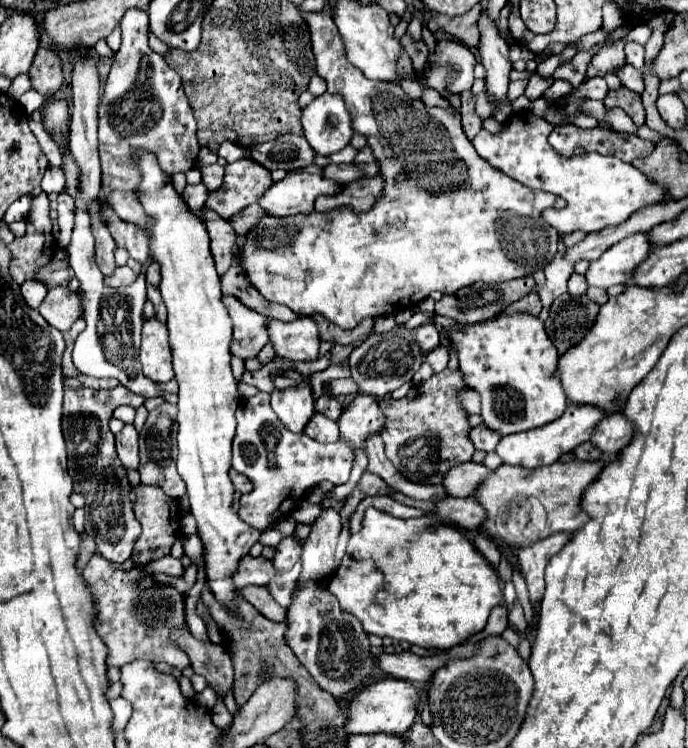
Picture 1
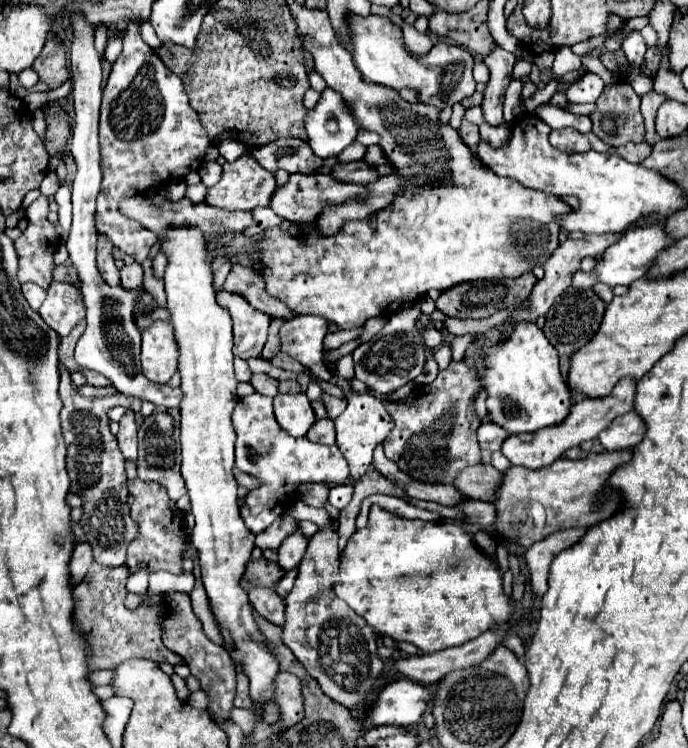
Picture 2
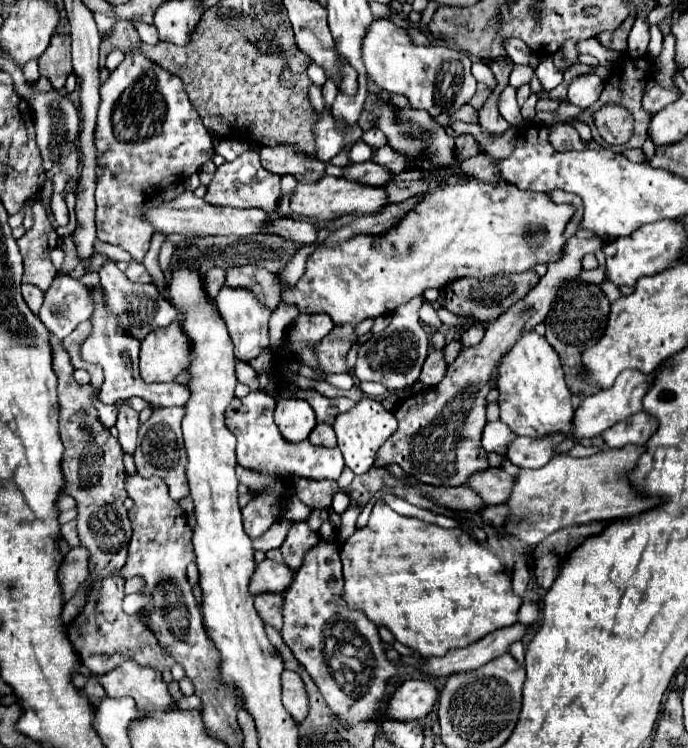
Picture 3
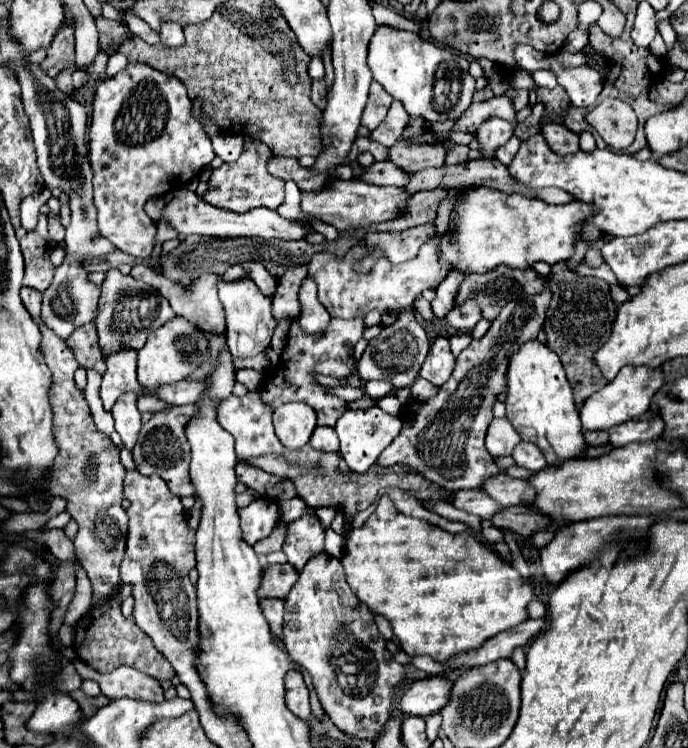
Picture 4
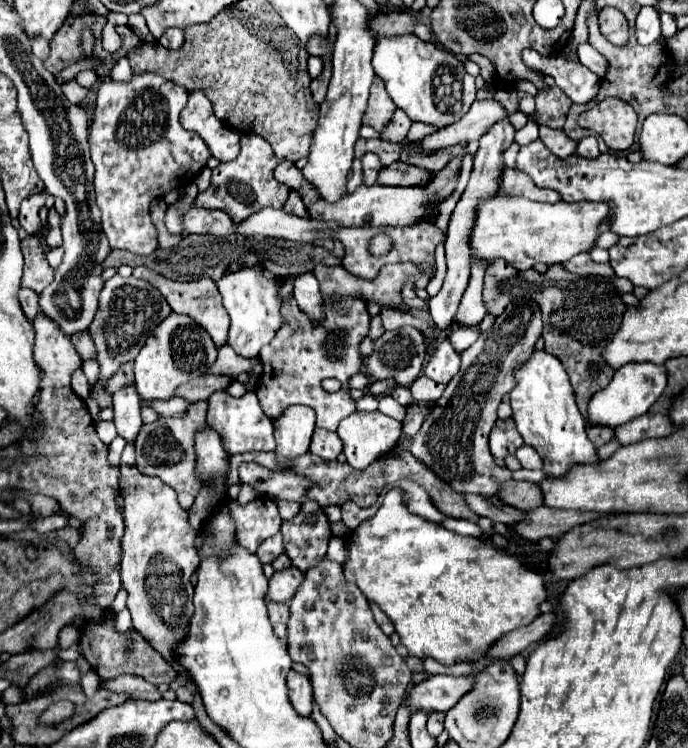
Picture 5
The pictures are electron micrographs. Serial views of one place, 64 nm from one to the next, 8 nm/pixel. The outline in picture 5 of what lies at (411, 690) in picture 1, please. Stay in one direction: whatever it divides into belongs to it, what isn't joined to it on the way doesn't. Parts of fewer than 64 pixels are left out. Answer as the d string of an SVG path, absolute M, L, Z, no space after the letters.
M436 674L412 688L410 706L412 710L448 712L466 692L470 692L472 686L474 686L474 676Z

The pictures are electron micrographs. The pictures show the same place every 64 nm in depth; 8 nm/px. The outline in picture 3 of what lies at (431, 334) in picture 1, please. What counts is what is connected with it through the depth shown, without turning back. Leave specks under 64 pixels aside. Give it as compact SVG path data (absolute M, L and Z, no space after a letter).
M436 332L432 336L432 346L434 349L428 354L419 377L419 381L424 382L426 386L440 384L447 371L447 364L443 358L446 340L444 340L444 336L440 332Z

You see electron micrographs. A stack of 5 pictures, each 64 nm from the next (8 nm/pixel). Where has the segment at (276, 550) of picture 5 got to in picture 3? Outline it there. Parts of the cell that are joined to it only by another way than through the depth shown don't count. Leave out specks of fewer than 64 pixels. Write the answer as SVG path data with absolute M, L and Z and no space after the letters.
M286 518L276 520L264 536L260 536L260 538L254 540L254 548L256 550L262 550L262 552L280 548L282 542L284 542L284 538L286 538L286 534L288 534L288 530L290 530L290 526L292 526L292 522L286 520Z

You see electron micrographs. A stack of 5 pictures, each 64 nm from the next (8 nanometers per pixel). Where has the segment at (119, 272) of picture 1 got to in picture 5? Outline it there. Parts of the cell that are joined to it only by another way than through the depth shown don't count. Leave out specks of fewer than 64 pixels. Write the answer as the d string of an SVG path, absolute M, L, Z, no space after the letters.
M142 266L134 268L134 276L154 284L154 288L158 288L162 292L162 296L166 298L166 302L170 304L170 308L174 312L186 314L186 316L194 318L198 324L202 324L202 328L212 336L216 346L224 346L226 344L226 336L228 336L228 328L230 328L230 318L228 318L228 312L222 306L222 298L220 298L220 292L218 292L214 280L200 278L196 282L174 282L174 280L158 276L154 270L148 270L148 268L142 268Z

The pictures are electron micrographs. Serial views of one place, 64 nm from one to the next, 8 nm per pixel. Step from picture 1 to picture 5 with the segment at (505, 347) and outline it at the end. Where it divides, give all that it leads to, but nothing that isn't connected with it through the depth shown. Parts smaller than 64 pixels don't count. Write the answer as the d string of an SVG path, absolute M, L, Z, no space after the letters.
M534 352L532 358L516 370L516 388L510 392L514 422L528 446L544 460L548 478L562 478L574 464L598 464L598 452L586 436L586 422L574 402L574 392L560 360L548 352Z

